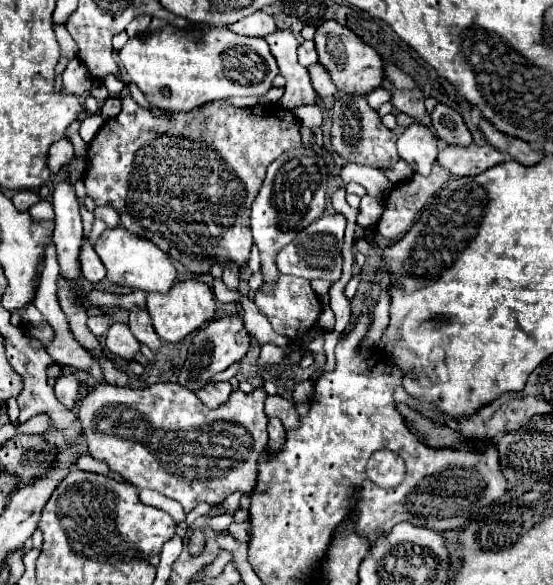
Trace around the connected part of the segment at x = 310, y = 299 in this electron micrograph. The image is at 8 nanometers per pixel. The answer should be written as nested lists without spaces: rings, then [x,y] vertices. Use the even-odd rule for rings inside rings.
[[[280,275],[278,289],[274,289],[274,293],[266,295],[266,293],[262,293],[262,289],[258,289],[254,295],[254,303],[268,317],[272,329],[276,333],[288,337],[290,341],[298,341],[310,329],[314,329],[314,325],[322,313],[322,303],[320,303],[318,295],[312,291],[310,281],[304,281],[304,279],[292,277],[292,275]]]

